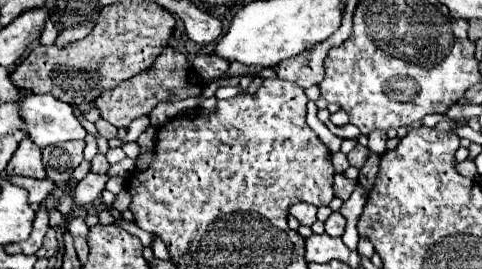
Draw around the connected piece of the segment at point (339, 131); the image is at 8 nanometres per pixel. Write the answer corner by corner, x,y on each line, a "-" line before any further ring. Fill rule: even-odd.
326,123
326,127
328,127
334,135
338,135
340,139
358,139
358,135
360,135
360,131
356,129
356,125
352,125
352,123
348,123
348,125
344,125
344,127
338,127
338,125
334,125
334,123

